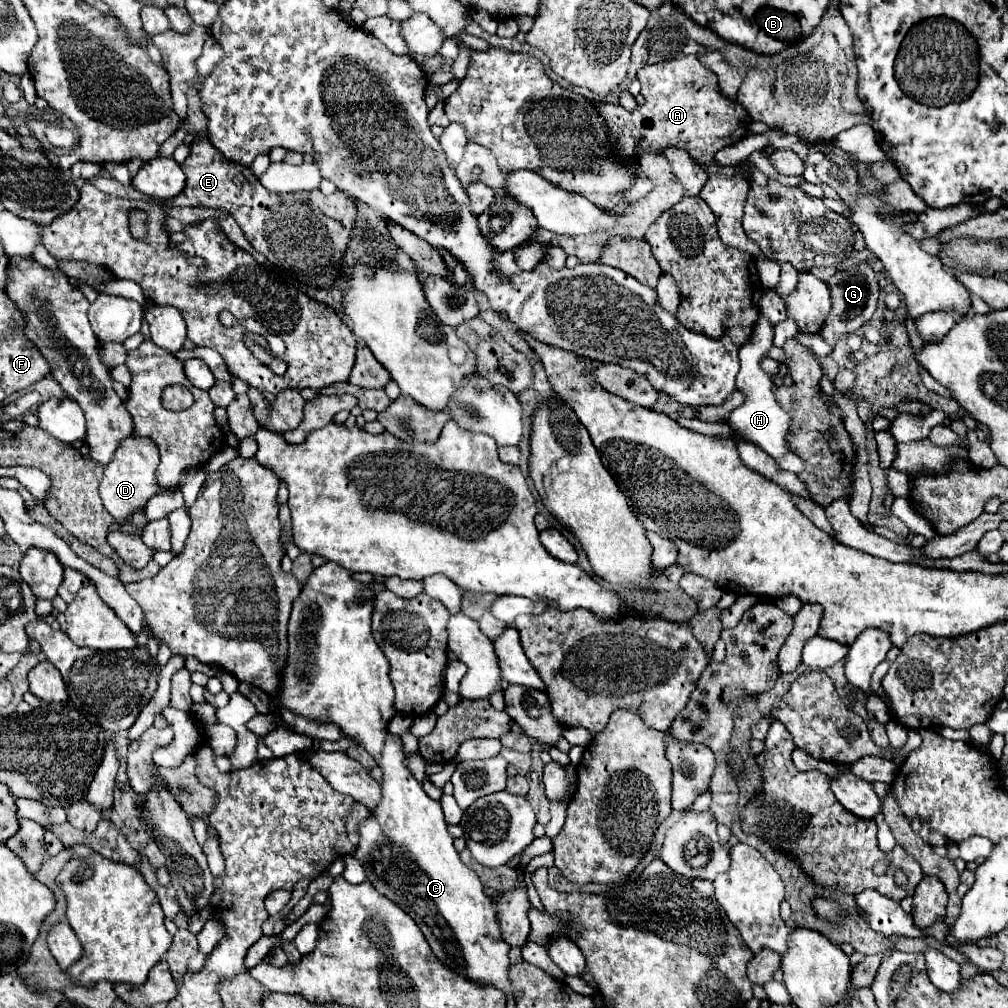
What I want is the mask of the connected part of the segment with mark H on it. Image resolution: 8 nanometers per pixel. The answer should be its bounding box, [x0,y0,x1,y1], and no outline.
[728,315,790,459]

